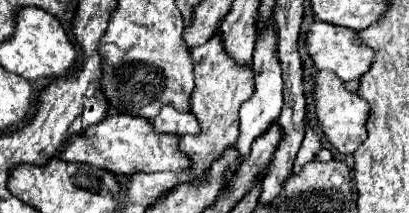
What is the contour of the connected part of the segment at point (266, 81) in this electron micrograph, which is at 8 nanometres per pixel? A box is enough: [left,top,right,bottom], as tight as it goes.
[234,22,282,158]

